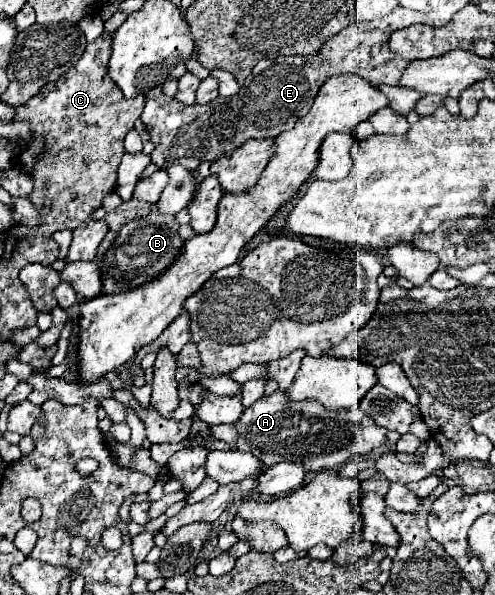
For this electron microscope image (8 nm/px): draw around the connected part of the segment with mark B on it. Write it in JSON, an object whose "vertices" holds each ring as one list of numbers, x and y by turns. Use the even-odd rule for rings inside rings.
{"vertices":[[152,207,150,215,144,219,134,219,126,227,120,229,118,239,110,245,110,249,102,257,100,273,102,273,102,291,100,295,112,295,142,287,162,275,182,253,184,239,178,235,180,223,174,215,162,215,158,207]]}

